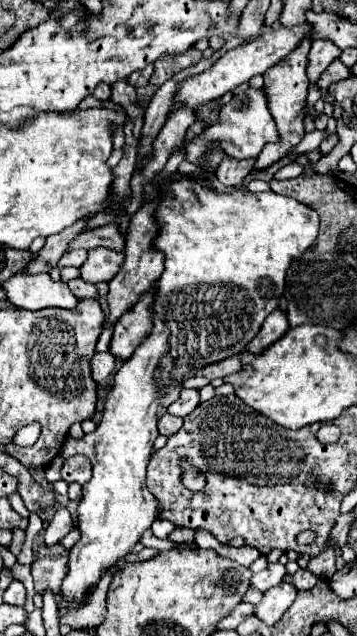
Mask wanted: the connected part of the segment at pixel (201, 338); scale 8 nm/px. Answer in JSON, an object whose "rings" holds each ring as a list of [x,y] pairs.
{"rings":[[[190,178],[170,184],[158,206],[156,218],[160,234],[154,240],[154,248],[166,254],[166,270],[158,280],[152,334],[116,372],[98,428],[92,434],[84,434],[80,440],[68,438],[62,446],[64,456],[84,454],[92,464],[92,478],[82,486],[82,500],[76,510],[80,540],[70,550],[68,574],[60,588],[62,604],[86,604],[104,572],[114,566],[124,566],[126,556],[132,554],[144,530],[148,530],[156,520],[158,502],[146,488],[146,466],[158,436],[158,414],[168,412],[168,406],[178,400],[184,380],[194,376],[196,370],[246,350],[248,342],[258,334],[264,318],[280,306],[288,264],[302,256],[306,248],[314,246],[320,228],[320,216],[298,200],[276,192],[254,194],[248,190],[234,190],[230,194],[220,194],[190,182]]]}

